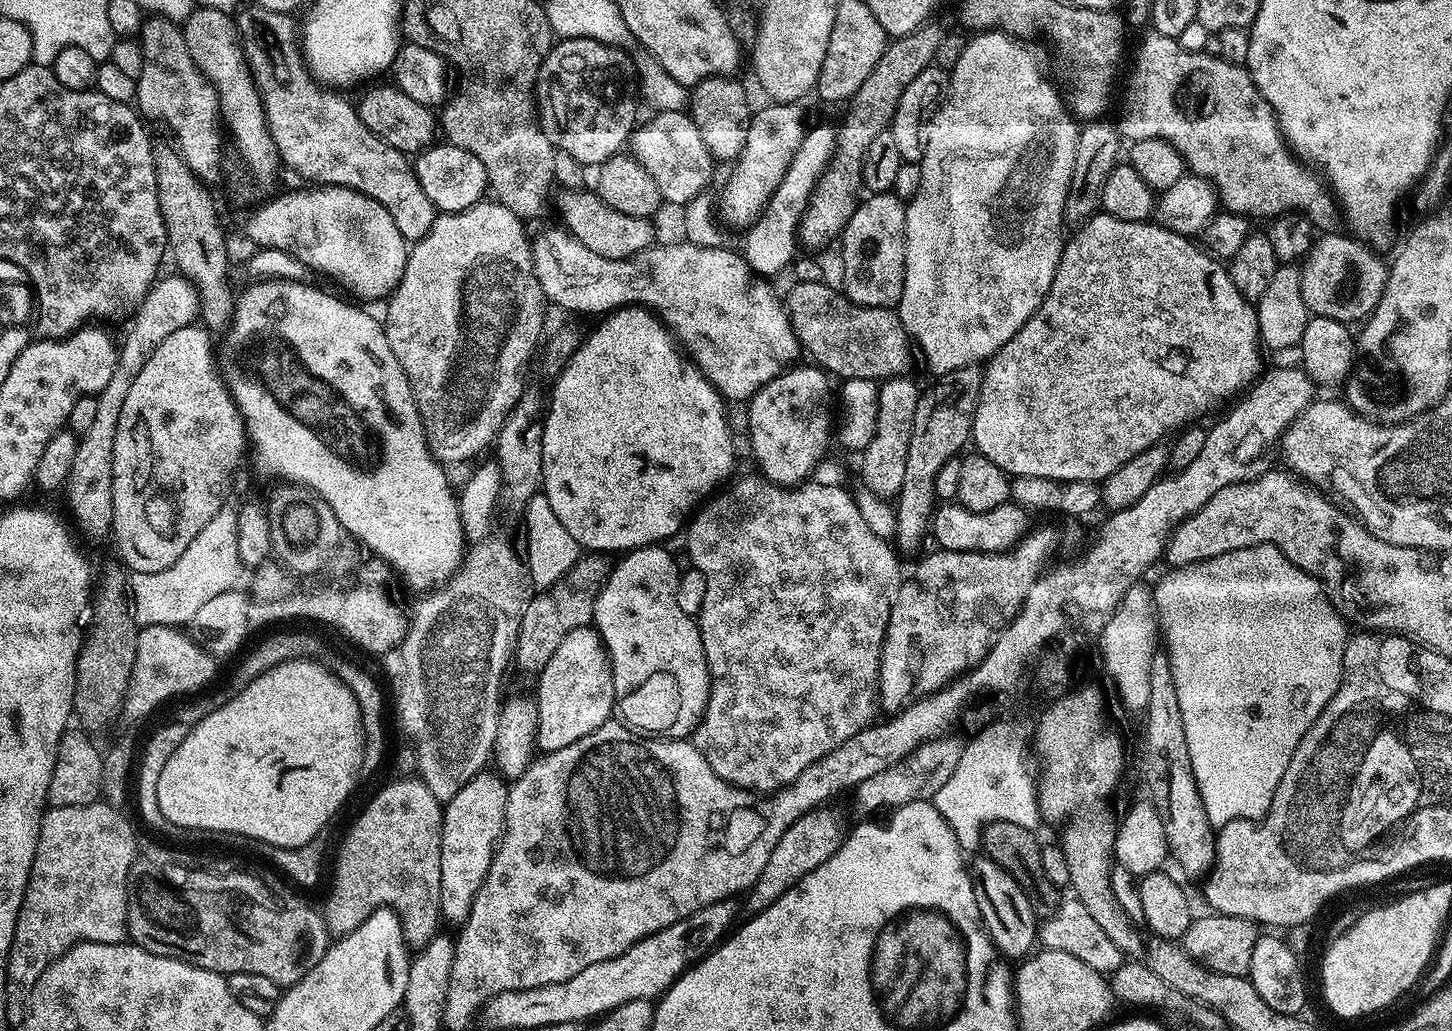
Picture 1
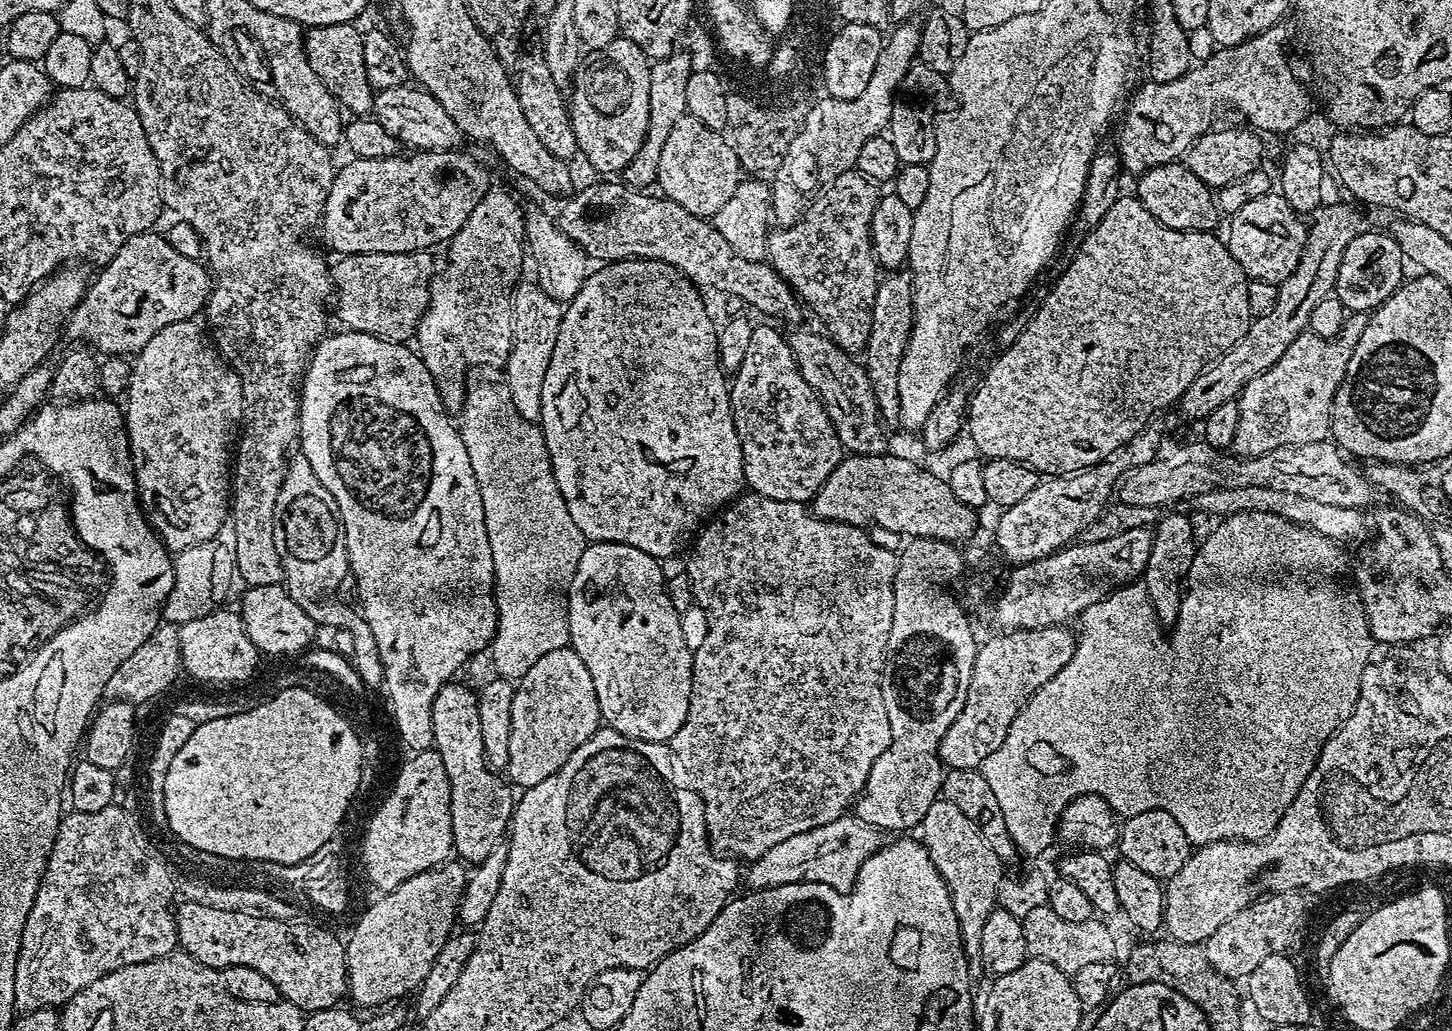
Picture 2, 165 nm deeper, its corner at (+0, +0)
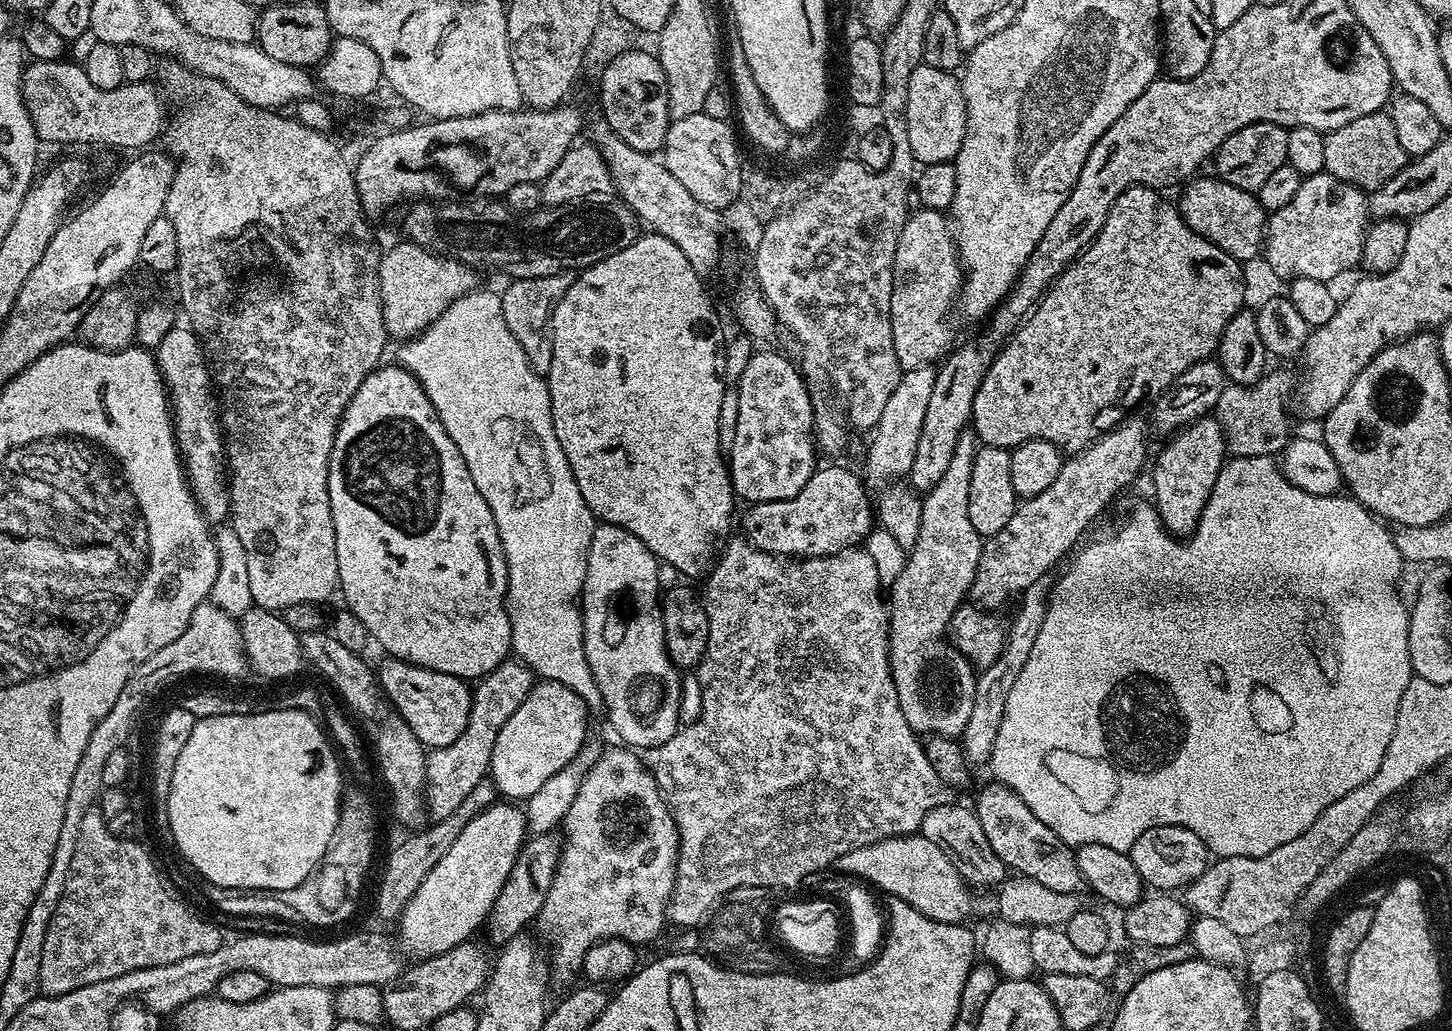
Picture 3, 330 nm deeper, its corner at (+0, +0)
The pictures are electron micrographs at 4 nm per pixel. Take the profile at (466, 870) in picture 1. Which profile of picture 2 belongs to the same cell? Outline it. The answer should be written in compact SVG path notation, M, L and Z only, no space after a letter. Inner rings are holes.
M456 683L444 684L432 703L432 743L442 758L442 766L446 766L446 778L450 778L450 818L455 855L465 865L475 866L505 839L512 818L514 792L503 775L488 767L484 757L477 693Z

